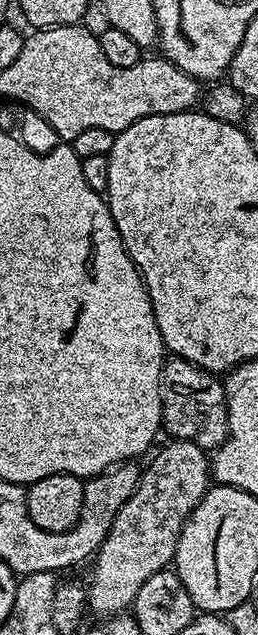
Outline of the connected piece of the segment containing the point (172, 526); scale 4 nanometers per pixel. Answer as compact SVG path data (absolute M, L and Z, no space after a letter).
M173 439L150 461L135 493L115 513L115 521L92 560L93 580L87 583L87 607L92 614L112 617L132 608L143 581L172 564L181 527L210 486L210 456L206 448L191 441Z

